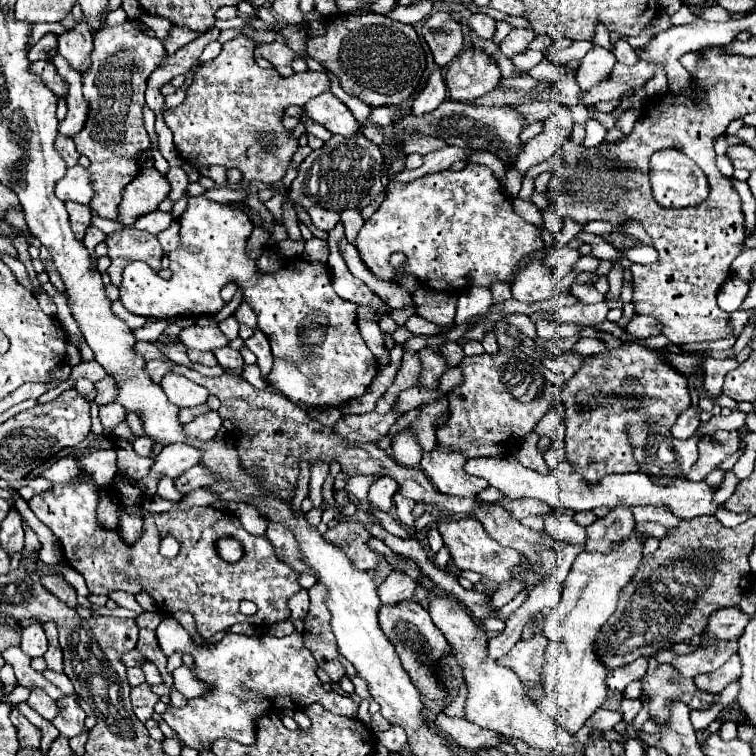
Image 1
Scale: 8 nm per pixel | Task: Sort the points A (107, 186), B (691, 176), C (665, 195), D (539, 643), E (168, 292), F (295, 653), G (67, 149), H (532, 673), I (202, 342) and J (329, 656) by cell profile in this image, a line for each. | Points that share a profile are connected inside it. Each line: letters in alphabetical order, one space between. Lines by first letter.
A
B C
D H
E
F
G
I
J

